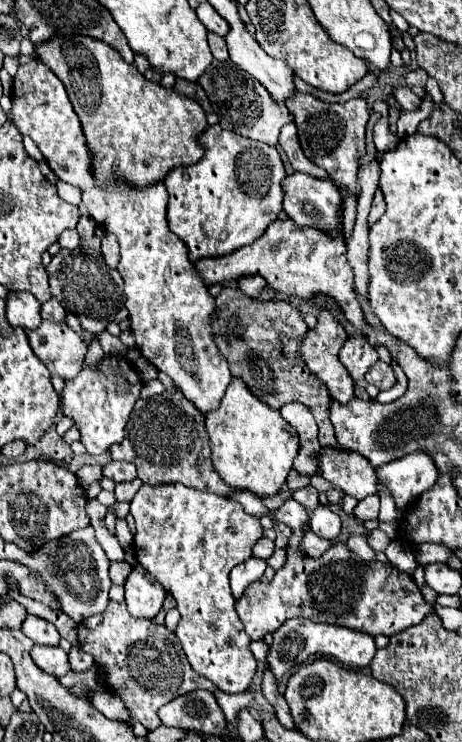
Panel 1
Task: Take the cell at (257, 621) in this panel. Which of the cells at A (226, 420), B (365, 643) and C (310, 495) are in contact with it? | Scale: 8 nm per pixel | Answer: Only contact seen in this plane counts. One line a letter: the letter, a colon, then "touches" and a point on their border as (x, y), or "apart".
A: touches (251, 493)
B: touches (325, 623)
C: touches (299, 503)

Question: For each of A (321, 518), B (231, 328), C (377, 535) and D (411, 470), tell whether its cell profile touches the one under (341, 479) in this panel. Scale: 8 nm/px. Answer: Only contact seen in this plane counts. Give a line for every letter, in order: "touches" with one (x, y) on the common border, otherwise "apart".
A: apart
B: touches (331, 447)
C: apart
D: touches (377, 480)

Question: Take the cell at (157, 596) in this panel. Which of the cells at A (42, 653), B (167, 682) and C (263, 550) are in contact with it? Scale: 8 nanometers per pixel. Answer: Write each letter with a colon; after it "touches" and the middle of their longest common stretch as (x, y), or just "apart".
A: apart
B: touches (133, 615)
C: apart

